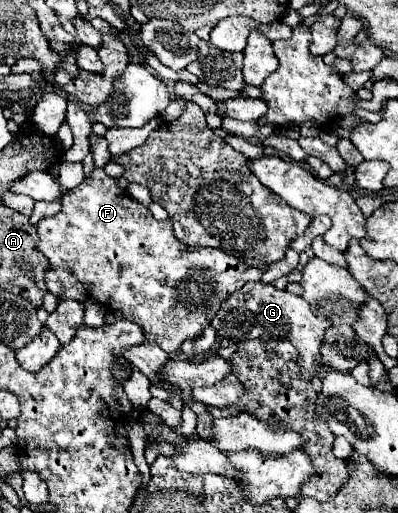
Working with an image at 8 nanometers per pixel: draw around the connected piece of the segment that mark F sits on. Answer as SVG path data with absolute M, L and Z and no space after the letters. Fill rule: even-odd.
M95 169L91 179L85 179L79 187L67 191L63 195L63 209L53 217L43 219L37 225L37 231L39 247L49 259L51 267L67 265L71 273L79 277L89 297L93 297L103 307L117 311L125 319L137 323L143 329L145 339L157 343L167 353L177 353L183 341L199 337L229 293L237 291L237 287L247 281L259 281L261 275L267 271L267 265L245 267L241 259L227 255L221 249L197 249L179 243L179 239L175 239L173 235L169 219L153 219L149 209L131 199L127 191L121 189L117 181L109 177L103 169Z

